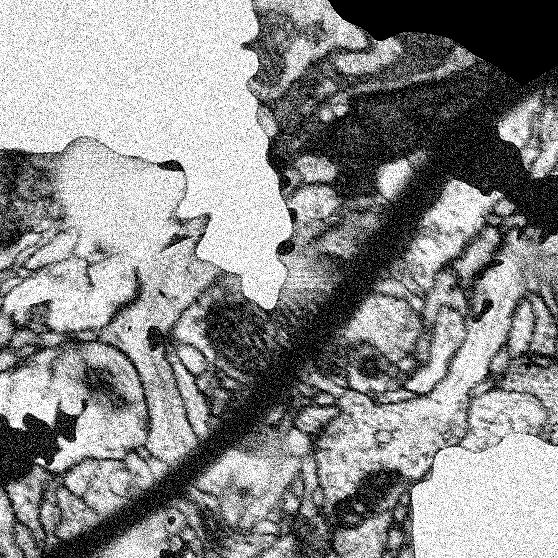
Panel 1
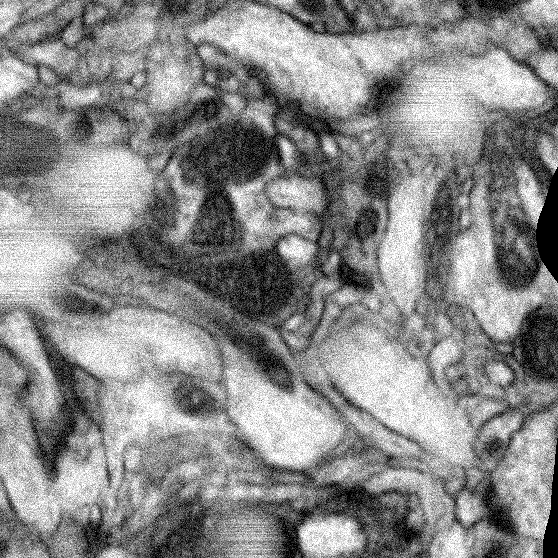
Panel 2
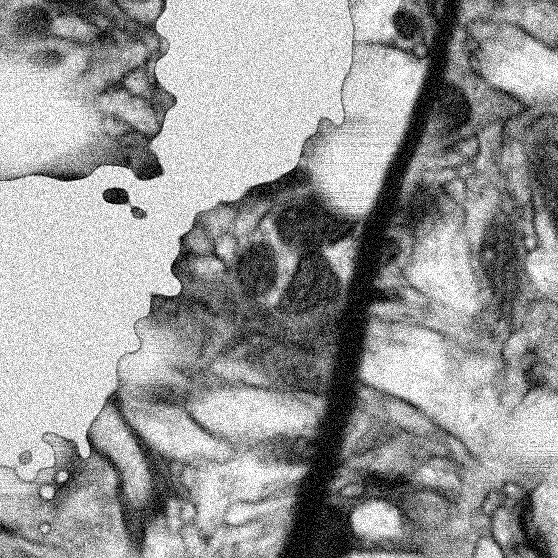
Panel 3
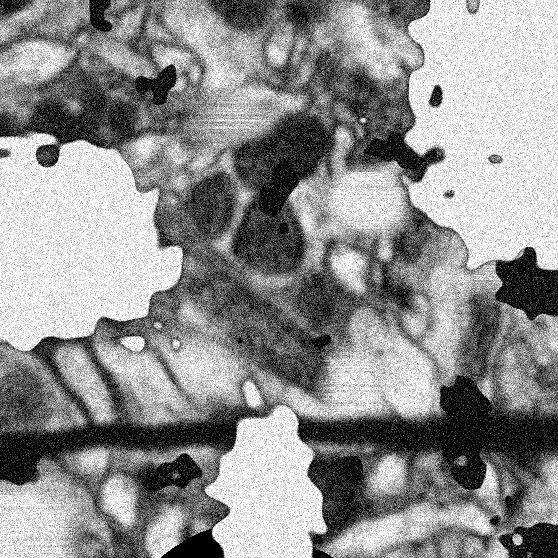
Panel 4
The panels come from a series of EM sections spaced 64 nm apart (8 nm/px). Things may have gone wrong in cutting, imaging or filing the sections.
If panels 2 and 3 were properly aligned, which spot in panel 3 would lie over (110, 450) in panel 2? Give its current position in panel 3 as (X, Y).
(208, 518)

